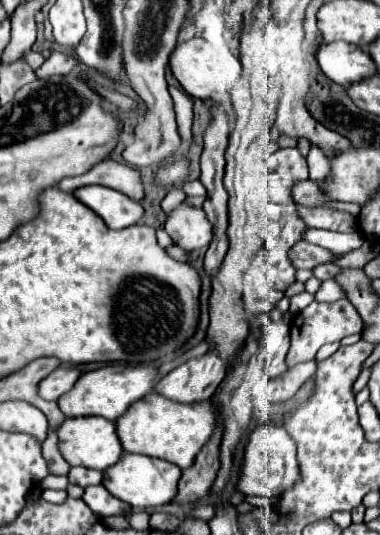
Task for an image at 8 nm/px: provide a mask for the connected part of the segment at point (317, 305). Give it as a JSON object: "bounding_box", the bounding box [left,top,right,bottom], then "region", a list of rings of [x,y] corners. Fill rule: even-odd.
{"bounding_box":[287,301,363,365],"region":[[[313,301],[309,307],[305,307],[301,313],[293,315],[291,319],[291,349],[287,355],[287,365],[297,365],[309,359],[315,359],[315,353],[319,351],[321,345],[325,343],[335,343],[343,337],[347,337],[349,333],[361,333],[363,329],[363,321],[357,313],[357,309],[347,301],[333,301],[333,303],[321,303],[321,301]]]}

